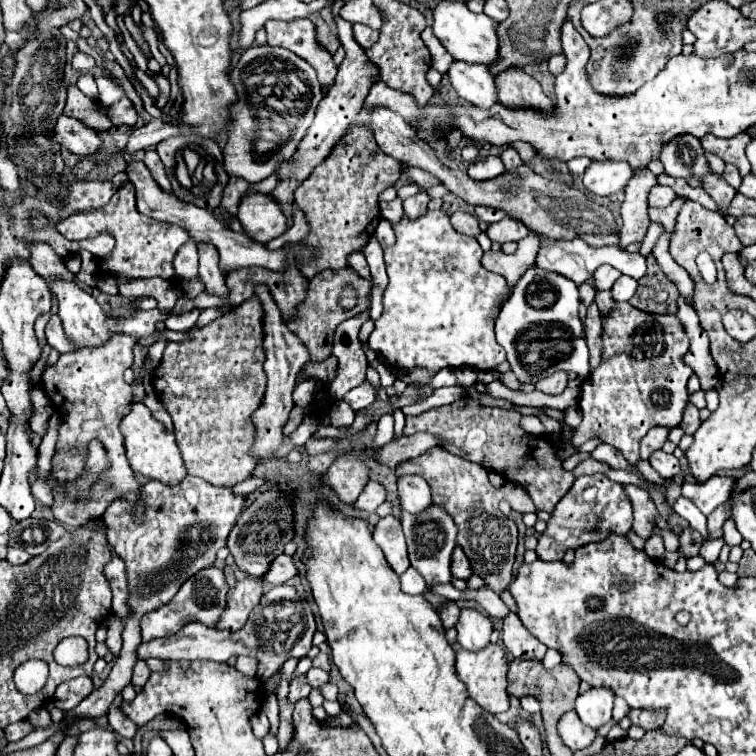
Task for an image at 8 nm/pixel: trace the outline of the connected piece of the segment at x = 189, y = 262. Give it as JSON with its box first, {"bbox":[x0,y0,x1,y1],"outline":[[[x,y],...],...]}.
{"bbox":[175,242,199,282],"outline":[[[187,242],[175,256],[175,272],[179,282],[193,280],[197,276],[197,264],[199,264],[199,252],[195,248],[195,242]]]}

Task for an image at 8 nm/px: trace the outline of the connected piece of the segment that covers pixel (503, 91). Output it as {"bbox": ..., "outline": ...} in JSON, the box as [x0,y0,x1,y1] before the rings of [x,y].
{"bbox":[495,68,553,110],"outline":[[[507,68],[495,76],[499,102],[509,108],[553,110],[553,102],[543,94],[539,82],[519,68]]]}

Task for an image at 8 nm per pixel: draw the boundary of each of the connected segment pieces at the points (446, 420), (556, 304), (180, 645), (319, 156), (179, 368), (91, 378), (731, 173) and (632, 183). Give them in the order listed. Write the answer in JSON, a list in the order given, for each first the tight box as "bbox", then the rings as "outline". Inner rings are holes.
[{"bbox":[405,396,575,512],"outline":[[[463,396],[463,398],[459,398],[459,400],[457,400],[457,402],[453,402],[453,404],[439,406],[439,408],[431,408],[431,410],[427,410],[427,412],[419,414],[419,416],[407,416],[405,434],[407,434],[407,436],[413,436],[413,434],[417,434],[417,432],[431,432],[433,436],[437,436],[437,438],[441,440],[441,446],[443,446],[445,450],[449,450],[449,452],[453,452],[453,454],[457,454],[457,456],[461,456],[461,458],[465,458],[465,460],[469,460],[469,462],[475,462],[475,464],[479,464],[479,466],[491,468],[493,472],[501,474],[507,482],[521,484],[521,486],[529,492],[529,496],[531,496],[531,500],[533,500],[533,504],[535,504],[537,512],[541,512],[541,510],[545,510],[545,512],[553,512],[555,504],[557,504],[557,502],[559,502],[559,500],[567,494],[567,490],[573,486],[575,476],[573,476],[573,472],[567,472],[567,470],[563,468],[563,460],[561,460],[561,458],[557,458],[557,450],[555,450],[555,446],[549,442],[549,438],[545,438],[545,436],[533,436],[533,434],[527,434],[527,432],[523,430],[523,426],[521,426],[521,418],[523,418],[523,414],[521,414],[521,412],[517,412],[517,410],[483,410],[483,408],[471,408],[471,398],[469,398],[469,396]]]},{"bbox":[495,264,589,382],"outline":[[[535,264],[527,268],[527,272],[519,278],[519,284],[515,284],[509,300],[503,304],[497,320],[495,320],[495,334],[497,342],[507,352],[507,362],[511,364],[515,376],[521,382],[537,382],[539,378],[551,376],[553,372],[575,372],[579,378],[589,376],[589,350],[583,340],[583,324],[579,318],[579,290],[573,280],[567,280],[565,276],[559,276],[557,272],[539,272]],[[529,336],[547,336],[541,340],[541,350],[553,350],[549,358],[549,366],[541,370],[539,374],[531,374],[529,366],[521,362],[523,354],[529,352],[531,340]]]},{"bbox":[137,586,315,682],"outline":[[[273,586],[269,592],[263,594],[263,600],[253,608],[247,624],[237,632],[221,632],[199,622],[191,622],[183,626],[181,632],[169,638],[155,638],[149,642],[139,644],[137,658],[149,660],[215,660],[225,662],[235,654],[245,654],[257,658],[259,662],[259,678],[261,682],[269,680],[285,660],[289,658],[303,658],[311,650],[311,640],[315,632],[315,618],[309,604],[295,592],[291,586]]]},{"bbox":[271,18,379,226],"outline":[[[337,18],[337,32],[339,32],[339,40],[345,48],[345,60],[339,66],[339,74],[335,78],[333,88],[327,90],[327,94],[323,96],[323,100],[319,102],[319,112],[315,114],[315,120],[311,124],[311,128],[307,130],[307,136],[301,140],[295,156],[291,158],[291,162],[283,162],[277,170],[279,178],[283,180],[271,194],[275,196],[275,200],[279,200],[279,204],[283,206],[283,212],[287,214],[289,226],[291,226],[291,202],[293,202],[293,192],[295,188],[313,172],[313,168],[331,152],[331,148],[339,142],[339,138],[347,132],[347,128],[355,122],[355,116],[359,112],[359,108],[363,106],[363,100],[367,98],[367,92],[371,90],[371,84],[375,84],[375,80],[379,80],[379,68],[375,68],[375,64],[371,64],[371,60],[367,60],[365,50],[357,44],[357,40],[353,38],[351,32],[351,24]]]},{"bbox":[151,296,265,488],"outline":[[[259,296],[237,306],[233,314],[213,320],[203,328],[193,330],[193,338],[187,342],[169,342],[159,370],[153,372],[151,382],[165,410],[171,414],[175,424],[175,438],[181,450],[185,468],[191,476],[199,476],[205,482],[221,488],[231,488],[251,476],[255,468],[255,458],[249,456],[253,444],[253,424],[251,414],[259,408],[265,394],[265,352],[263,352],[263,306]]]},{"bbox":[41,332,137,528],"outline":[[[123,332],[111,334],[111,340],[103,344],[103,348],[79,348],[69,354],[61,354],[59,360],[43,370],[41,384],[43,390],[53,398],[55,408],[61,412],[61,426],[59,426],[59,442],[55,450],[55,476],[63,480],[73,480],[83,472],[83,462],[87,454],[87,444],[97,438],[103,442],[111,470],[105,474],[103,484],[93,490],[93,496],[89,500],[71,502],[63,496],[55,496],[55,504],[51,506],[55,518],[69,528],[77,528],[83,522],[91,518],[101,518],[107,506],[115,500],[115,496],[125,494],[129,490],[137,488],[137,476],[131,470],[125,448],[123,448],[123,436],[119,432],[119,422],[127,414],[129,404],[133,402],[131,386],[123,380],[123,372],[131,368],[133,364],[133,348],[137,340],[135,336],[127,336]]]},{"bbox":[723,164,742,190],"outline":[[[727,164],[727,166],[725,166],[723,178],[736,190],[739,188],[742,181],[739,171],[735,168],[735,166],[731,166],[731,164]]]},{"bbox":[619,166,657,244],"outline":[[[647,166],[637,168],[633,178],[629,180],[625,188],[625,202],[621,206],[623,226],[619,230],[619,244],[631,244],[639,240],[639,234],[647,232],[647,226],[649,226],[647,194],[655,184],[657,184],[657,178]]]}]

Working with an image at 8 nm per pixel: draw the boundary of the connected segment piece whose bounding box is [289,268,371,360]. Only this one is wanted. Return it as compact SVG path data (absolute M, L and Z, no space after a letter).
M345 268L339 272L319 272L311 278L309 282L309 292L307 292L307 300L301 304L297 316L291 320L289 330L295 332L303 344L307 344L309 352L311 352L311 360L325 360L331 354L333 348L333 334L339 322L343 322L345 318L351 318L353 314L357 314L357 308L345 310L341 306L341 292L345 290L345 286L359 286L359 300L367 300L367 294L371 294L371 286L367 280L363 280L355 270Z

